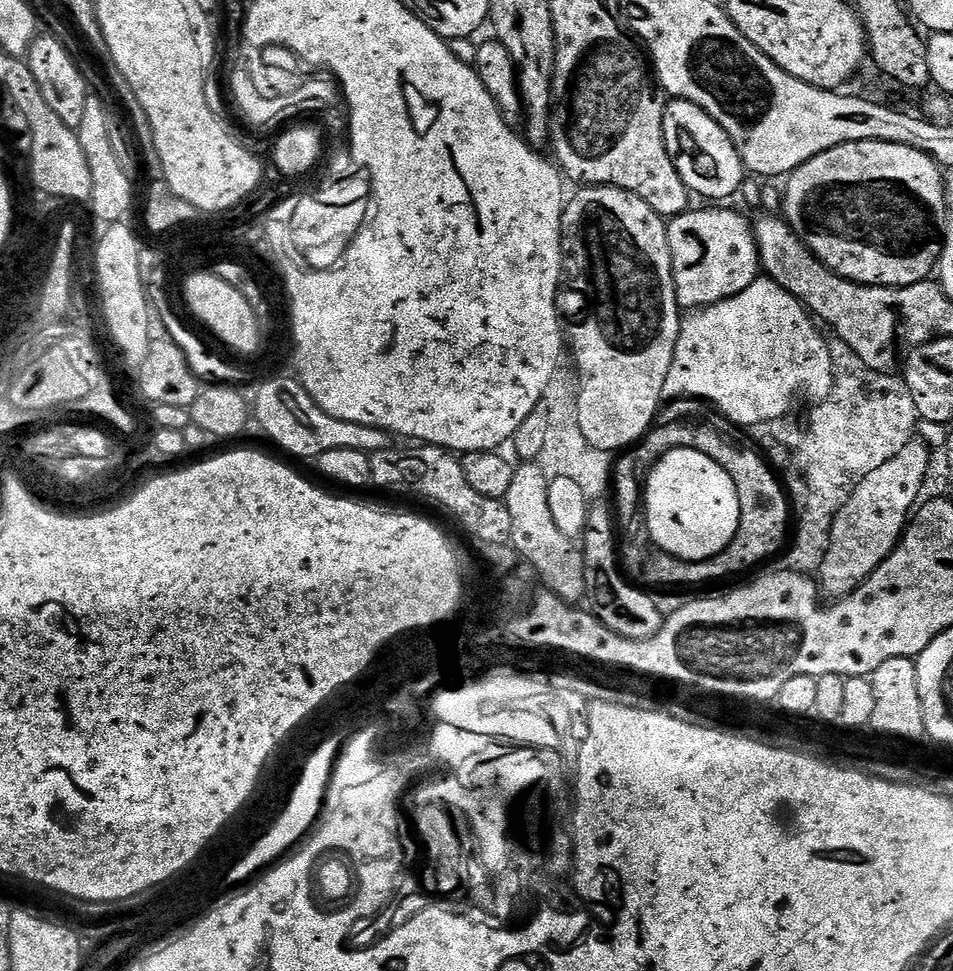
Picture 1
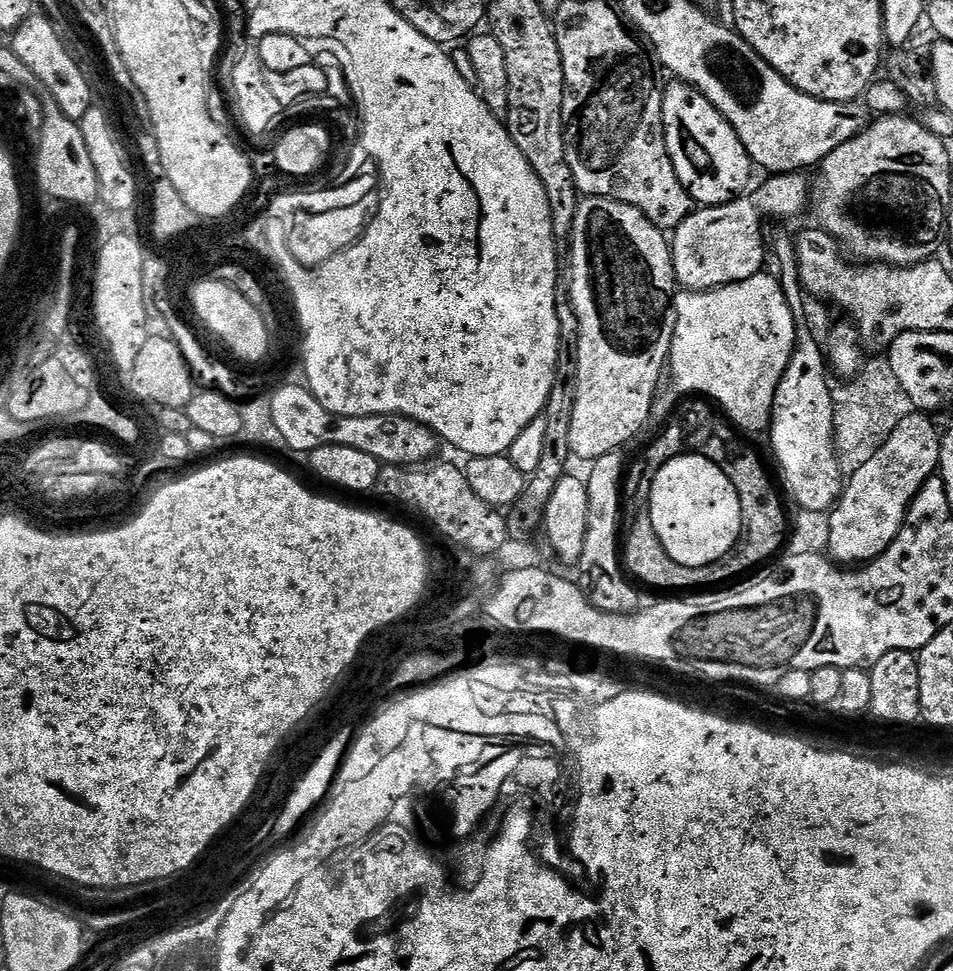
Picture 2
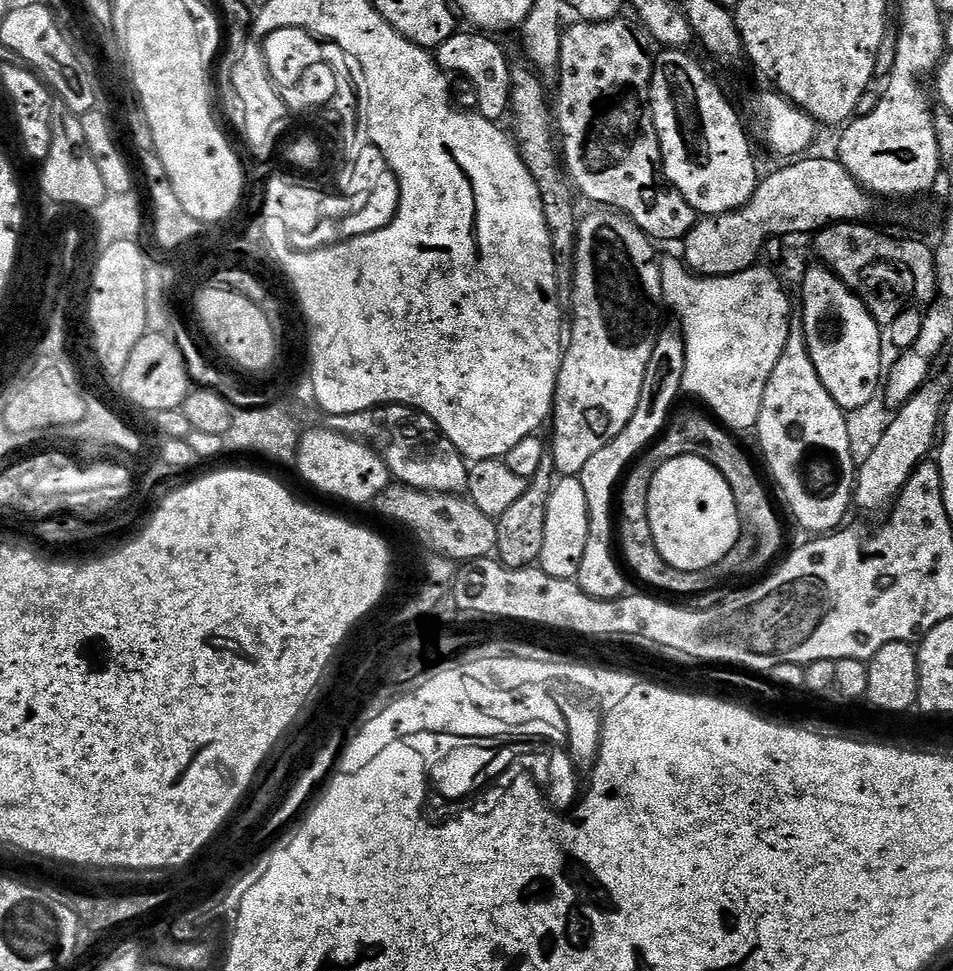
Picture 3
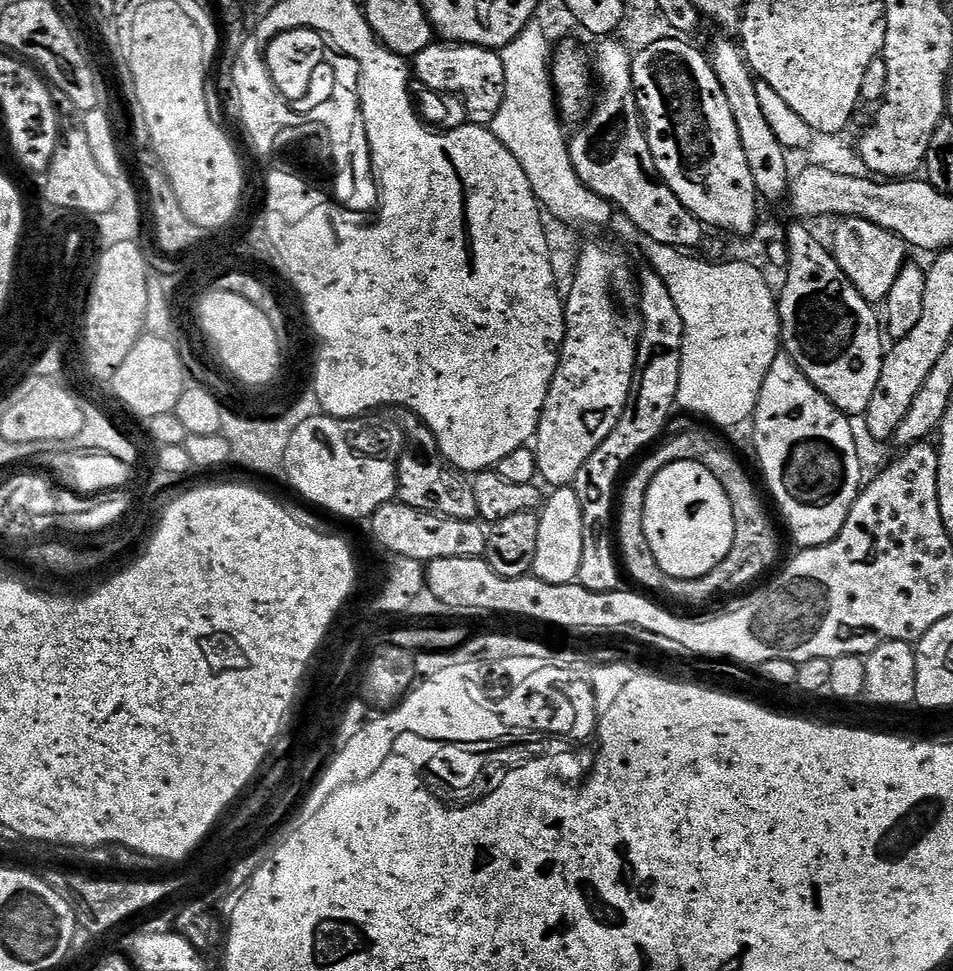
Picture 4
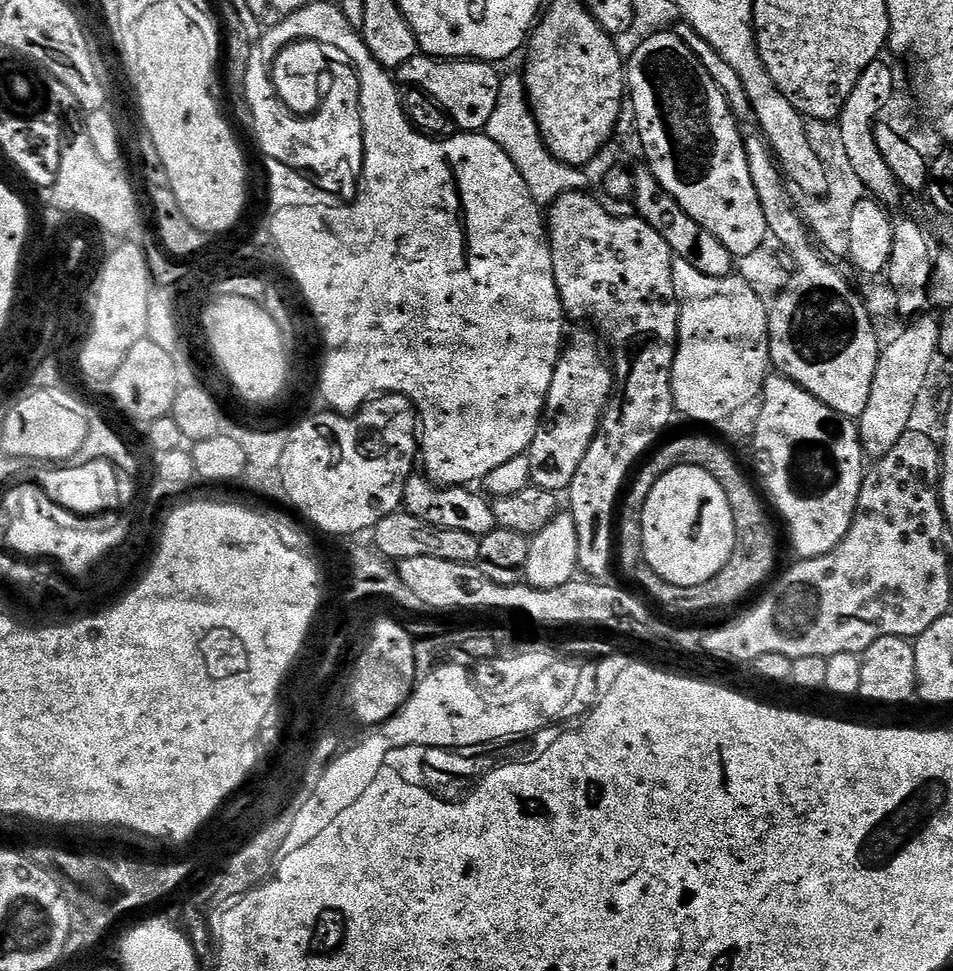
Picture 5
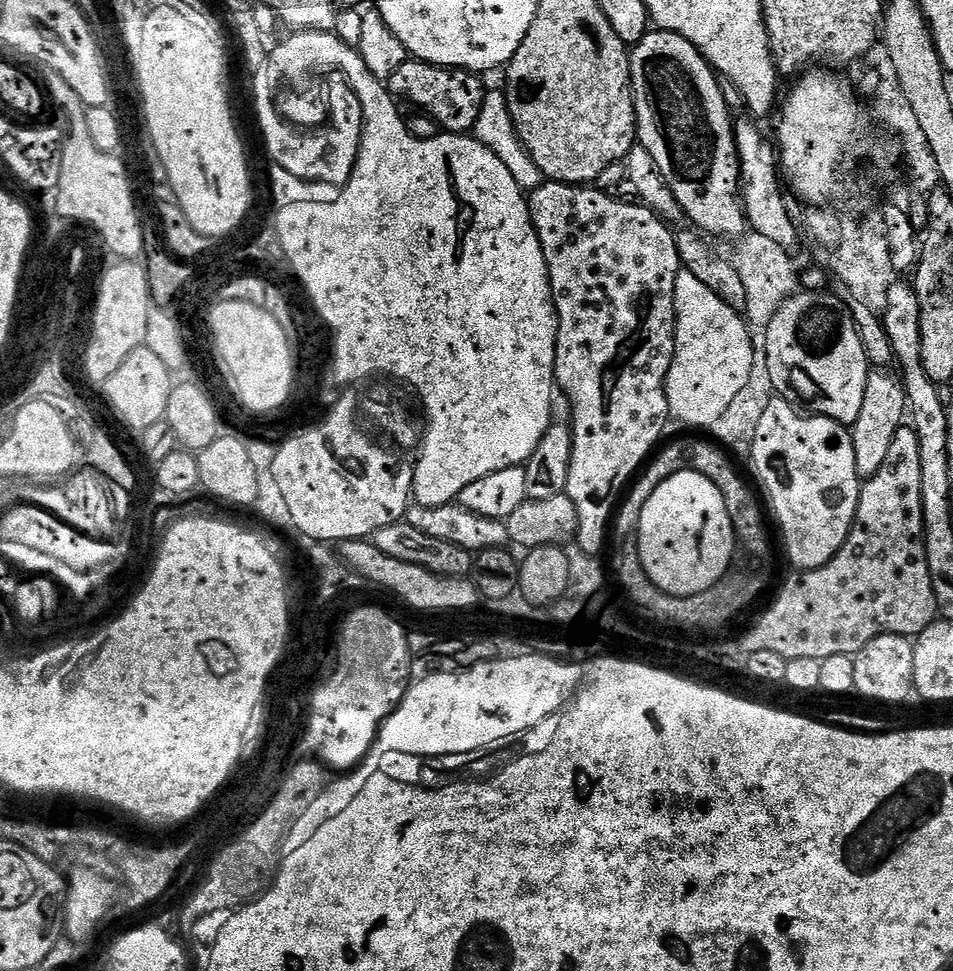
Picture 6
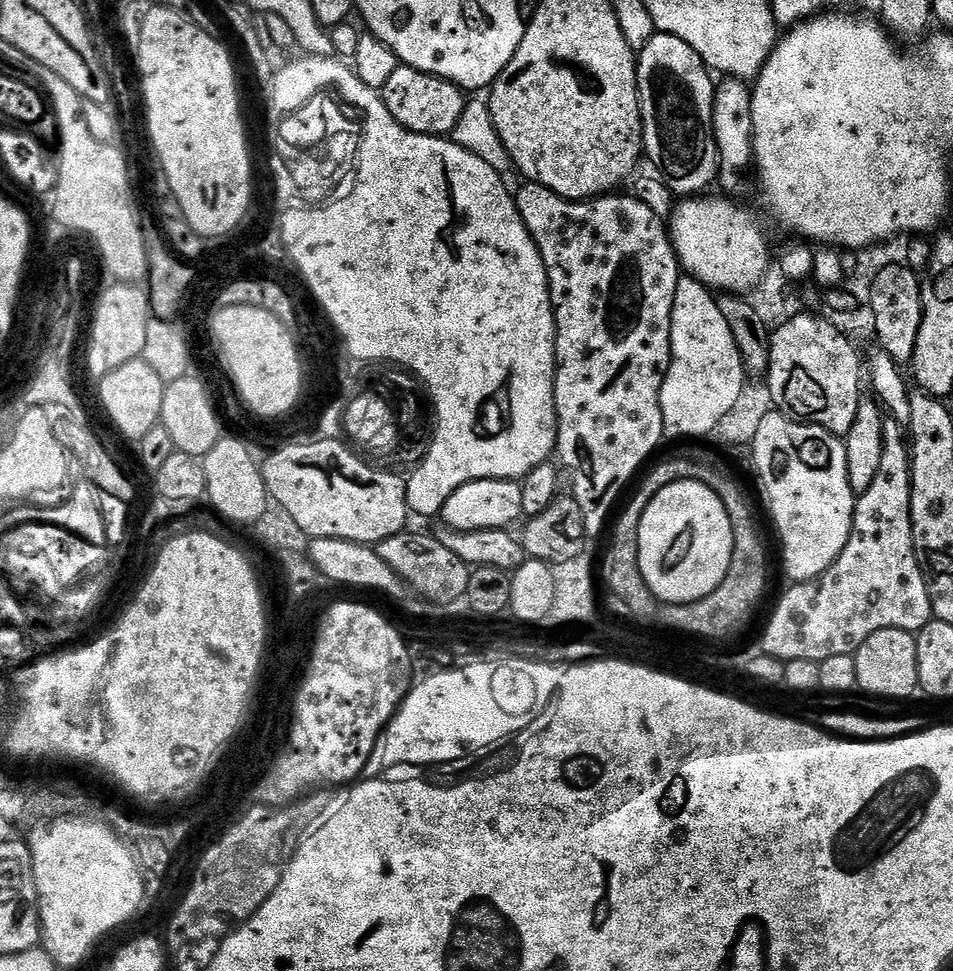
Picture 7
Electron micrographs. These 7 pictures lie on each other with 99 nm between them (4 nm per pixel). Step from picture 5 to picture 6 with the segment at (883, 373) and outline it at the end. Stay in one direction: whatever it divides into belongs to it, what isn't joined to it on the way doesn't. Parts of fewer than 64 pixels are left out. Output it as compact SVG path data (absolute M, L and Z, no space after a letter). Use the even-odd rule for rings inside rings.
M877 367L869 371L866 378L866 394L862 398L862 410L858 422L850 426L854 442L854 466L862 478L878 474L882 462L886 462L886 453L890 451L890 442L894 434L902 427L908 410L908 396L904 392L903 379L887 367Z

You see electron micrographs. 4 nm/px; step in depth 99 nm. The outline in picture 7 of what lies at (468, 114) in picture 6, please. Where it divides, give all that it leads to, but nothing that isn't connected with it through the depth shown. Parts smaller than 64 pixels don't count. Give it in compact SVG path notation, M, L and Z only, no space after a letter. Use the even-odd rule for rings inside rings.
M400 67L386 82L382 90L384 105L390 114L407 132L417 132L420 136L451 137L458 126L458 118L462 118L462 110L466 103L465 89L443 80L441 76L431 76L413 68Z

